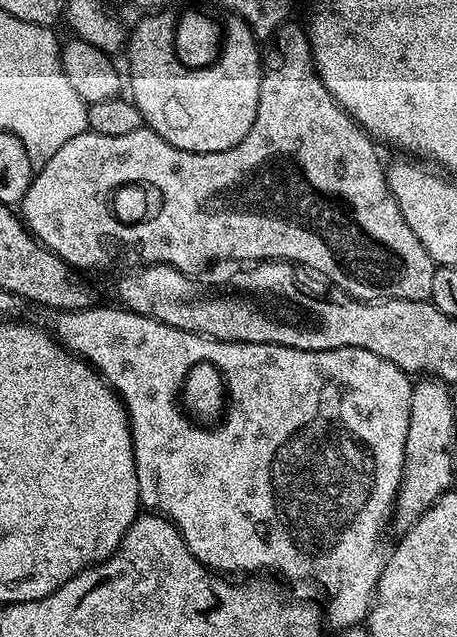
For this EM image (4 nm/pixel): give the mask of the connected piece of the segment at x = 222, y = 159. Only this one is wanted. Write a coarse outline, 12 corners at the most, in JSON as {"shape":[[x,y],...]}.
{"shape":[[276,30],[254,127],[74,135],[18,212],[77,270],[305,265],[426,301],[381,150]]}

